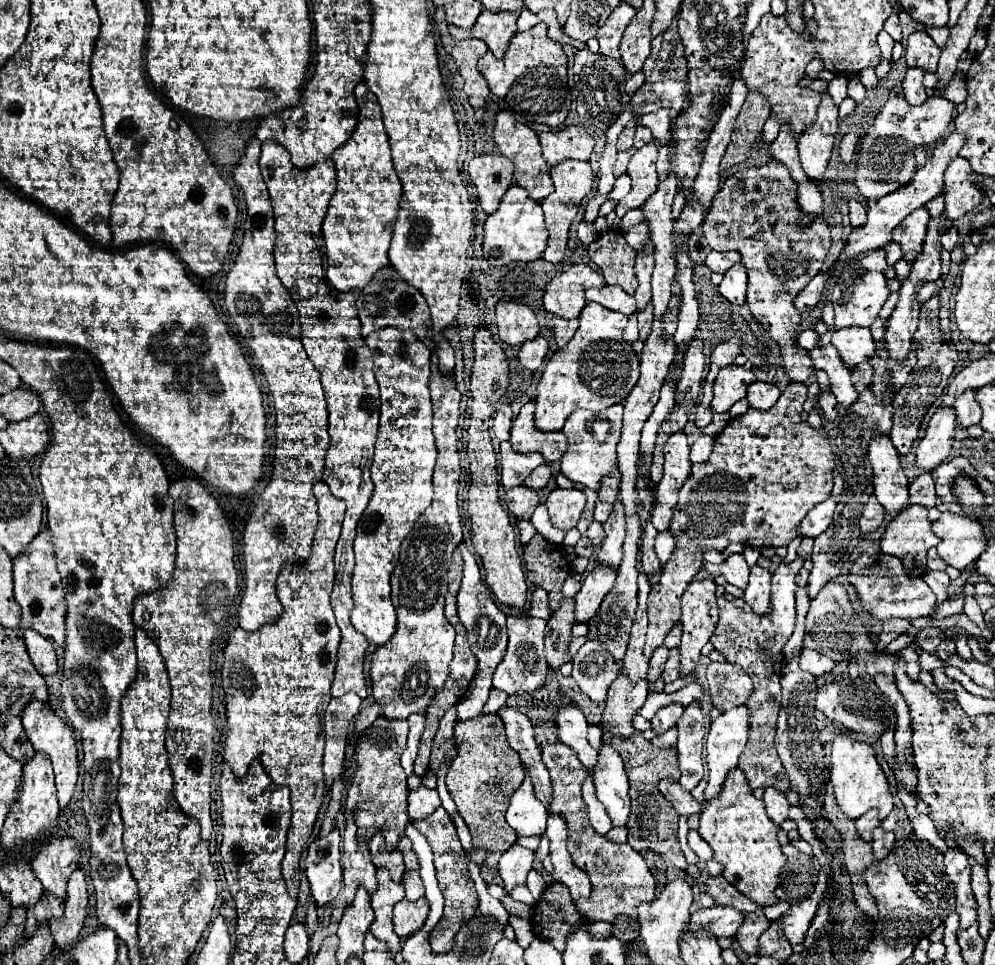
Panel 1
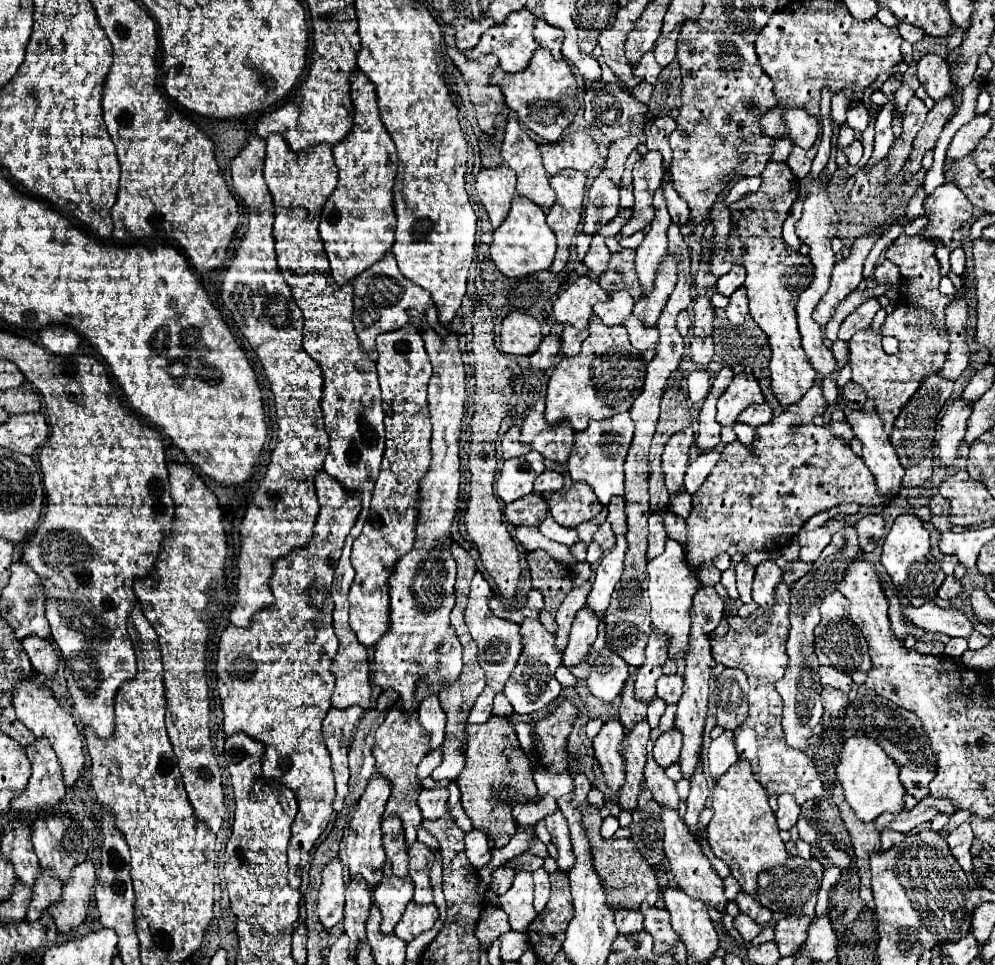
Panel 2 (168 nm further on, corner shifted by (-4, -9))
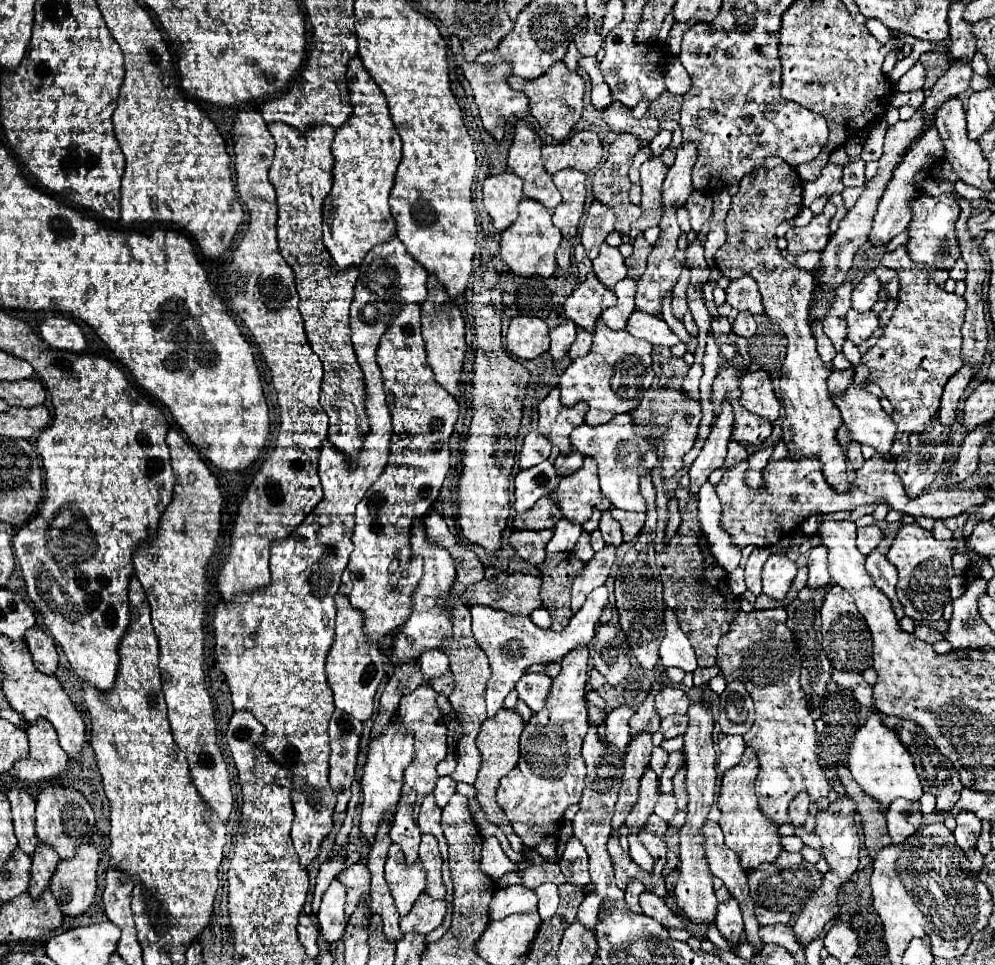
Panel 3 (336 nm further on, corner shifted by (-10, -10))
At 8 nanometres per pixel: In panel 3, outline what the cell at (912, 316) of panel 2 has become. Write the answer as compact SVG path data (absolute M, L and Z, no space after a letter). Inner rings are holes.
M906 245L884 253L880 263L894 269L900 277L898 307L878 343L862 355L862 363L870 367L870 381L878 383L884 397L894 405L892 419L896 421L896 437L892 455L898 457L908 449L908 435L924 431L926 423L936 415L946 381L962 365L960 329L964 323L966 301L944 289L948 279L946 269L914 263Z

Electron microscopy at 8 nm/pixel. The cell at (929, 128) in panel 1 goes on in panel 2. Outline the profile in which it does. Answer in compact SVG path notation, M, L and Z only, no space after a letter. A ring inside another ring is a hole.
M900 84L898 86L898 90L894 92L894 96L896 96L896 102L898 102L898 114L904 114L904 110L906 110L906 102L914 96L914 90L908 86L908 84Z

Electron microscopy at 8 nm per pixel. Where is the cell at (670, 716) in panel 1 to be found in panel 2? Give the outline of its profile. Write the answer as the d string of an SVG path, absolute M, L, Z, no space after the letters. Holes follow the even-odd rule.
M674 728L670 732L664 732L656 740L652 756L660 768L668 768L672 764L678 764L680 750L682 750L682 734L678 734L678 730Z

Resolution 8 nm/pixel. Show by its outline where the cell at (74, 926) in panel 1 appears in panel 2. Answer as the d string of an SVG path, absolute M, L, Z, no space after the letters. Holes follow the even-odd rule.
M84 860L82 864L74 866L70 880L64 882L60 900L50 904L48 908L60 932L70 932L84 922L94 882L96 876L92 860Z

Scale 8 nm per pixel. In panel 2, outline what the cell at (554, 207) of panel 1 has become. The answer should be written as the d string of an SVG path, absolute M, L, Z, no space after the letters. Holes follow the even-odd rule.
M562 170L550 178L550 186L556 192L556 202L548 212L548 226L558 238L556 258L550 266L552 272L560 272L568 262L568 250L582 216L584 184L586 174L578 170Z

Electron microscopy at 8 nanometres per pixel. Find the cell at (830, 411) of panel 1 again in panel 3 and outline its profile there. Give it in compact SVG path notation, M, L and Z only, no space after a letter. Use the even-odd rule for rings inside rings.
M850 441L848 443L848 449L846 449L846 457L852 465L852 469L860 469L860 465L864 463L864 457L862 457L862 451L860 451L860 443L858 441Z

